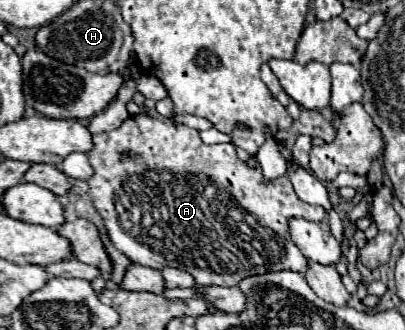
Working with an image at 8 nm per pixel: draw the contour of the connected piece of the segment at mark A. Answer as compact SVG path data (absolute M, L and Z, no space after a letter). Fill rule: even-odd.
M137 114L137 116L129 116L119 128L111 130L111 132L101 132L93 136L93 144L95 148L89 152L89 162L95 168L95 174L87 180L89 184L89 192L93 198L95 208L99 210L99 214L103 216L107 234L111 238L111 242L135 264L143 264L155 270L163 270L163 268L179 268L187 274L191 274L197 282L197 286L237 286L239 280L245 280L247 276L255 276L255 274L263 274L263 272L281 272L281 270L291 270L291 272L299 272L305 274L307 272L307 258L299 252L299 248L293 244L291 234L289 234L289 220L295 216L303 216L305 220L311 222L321 222L325 216L325 210L321 206L311 206L305 204L297 198L291 182L287 180L287 176L281 176L269 184L261 184L261 170L255 168L247 168L247 164L243 160L239 160L235 146L231 143L224 144L203 144L201 138L195 138L195 130L183 124L167 124L159 118L151 118L145 114ZM123 150L133 150L139 160L137 162L121 162L121 152Z

